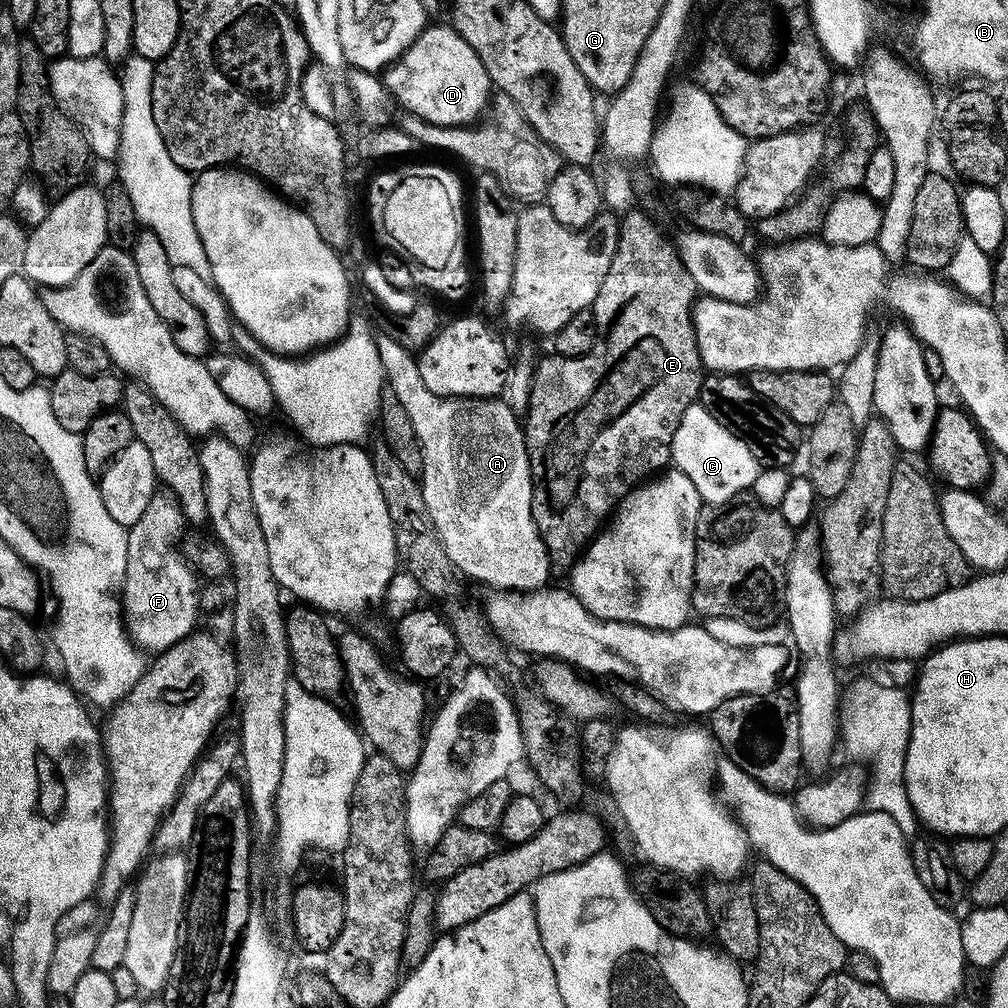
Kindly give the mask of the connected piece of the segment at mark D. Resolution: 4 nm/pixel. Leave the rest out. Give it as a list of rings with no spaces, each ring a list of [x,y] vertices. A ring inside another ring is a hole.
[[[432,22],[412,45],[382,73],[389,97],[405,109],[405,113],[438,126],[471,126],[484,115],[494,85],[482,58],[447,23]]]

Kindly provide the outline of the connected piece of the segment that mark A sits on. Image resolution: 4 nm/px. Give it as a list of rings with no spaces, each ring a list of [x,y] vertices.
[[[384,334],[377,339],[378,354],[382,358],[384,367],[384,379],[386,384],[393,388],[394,393],[402,402],[403,409],[406,410],[407,417],[410,418],[411,425],[414,426],[414,434],[421,446],[423,472],[418,479],[422,498],[426,498],[426,510],[430,510],[430,518],[438,530],[438,538],[450,558],[450,562],[456,567],[457,573],[469,576],[472,580],[477,580],[480,584],[489,584],[487,587],[492,590],[507,590],[510,592],[534,592],[545,587],[549,583],[550,575],[548,568],[548,556],[546,546],[543,545],[542,538],[535,528],[534,518],[531,516],[531,468],[527,456],[527,446],[524,441],[524,429],[518,416],[512,412],[510,406],[500,398],[485,398],[483,396],[439,396],[426,390],[426,385],[422,383],[422,374],[418,374],[416,365],[417,357],[411,351],[402,347],[391,335]]]

